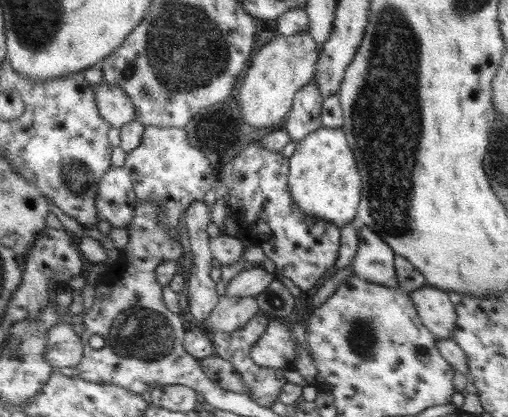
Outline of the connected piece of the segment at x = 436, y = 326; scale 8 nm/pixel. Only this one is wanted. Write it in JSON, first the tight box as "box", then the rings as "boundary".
{"box":[407,283,456,339],"boundary":[[[424,283],[423,287],[411,291],[407,297],[417,317],[435,339],[451,337],[456,315],[454,305],[448,301],[445,291]]]}

